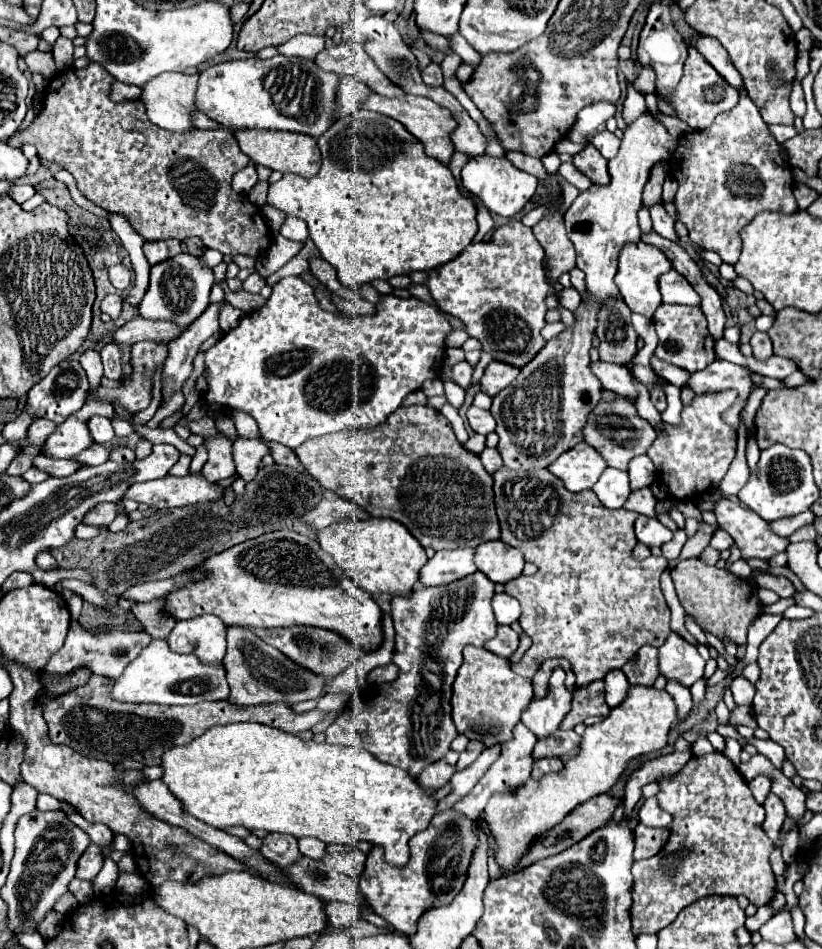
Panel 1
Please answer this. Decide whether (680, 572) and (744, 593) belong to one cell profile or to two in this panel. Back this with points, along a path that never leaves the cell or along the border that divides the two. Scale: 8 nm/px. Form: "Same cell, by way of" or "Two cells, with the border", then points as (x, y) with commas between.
Same cell, by way of (709, 578), (737, 589)

